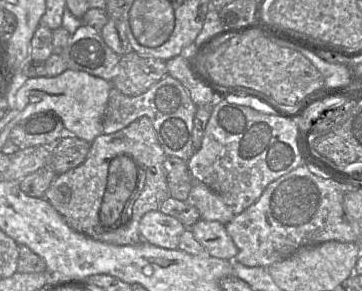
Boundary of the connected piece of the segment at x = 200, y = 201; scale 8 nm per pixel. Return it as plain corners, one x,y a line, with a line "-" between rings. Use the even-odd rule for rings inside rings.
194,180
187,202
194,205
198,209
201,219
206,221
218,221
226,225
235,216
231,207
225,204
218,194
200,181

